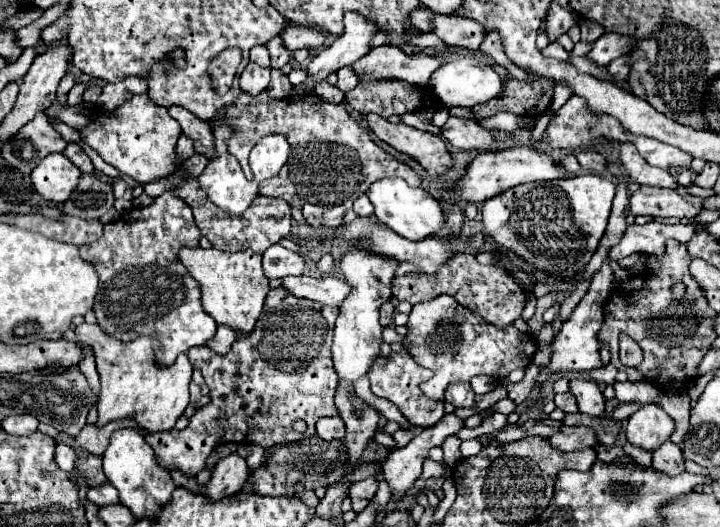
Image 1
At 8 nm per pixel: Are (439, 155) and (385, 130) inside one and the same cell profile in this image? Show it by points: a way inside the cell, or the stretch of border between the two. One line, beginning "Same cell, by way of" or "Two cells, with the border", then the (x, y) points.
Same cell, by way of (439, 153), (427, 149)

